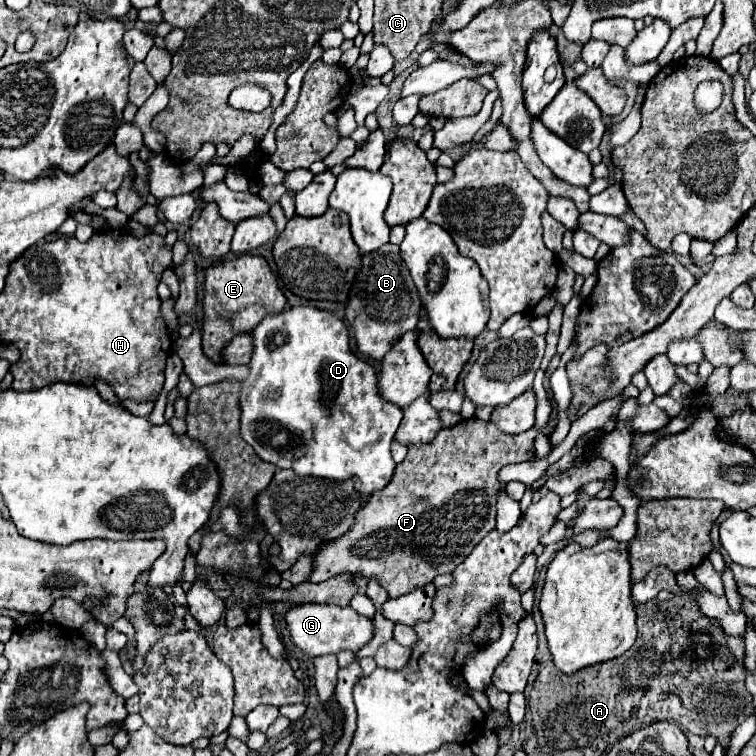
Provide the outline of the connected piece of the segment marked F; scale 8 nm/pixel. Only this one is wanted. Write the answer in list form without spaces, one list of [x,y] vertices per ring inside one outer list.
[[[471,418],[453,428],[443,428],[429,444],[411,446],[405,460],[397,464],[391,482],[377,490],[369,498],[367,506],[359,510],[353,530],[343,538],[319,548],[319,552],[313,556],[313,572],[309,582],[325,582],[341,572],[351,572],[355,576],[377,578],[387,590],[389,598],[399,598],[433,582],[433,578],[439,574],[453,572],[453,566],[461,564],[461,560],[465,560],[465,556],[469,556],[469,552],[481,542],[481,538],[495,528],[497,494],[505,488],[497,478],[499,470],[507,464],[529,460],[535,452],[533,442],[537,432],[551,436],[555,428],[557,426],[551,424],[545,424],[543,428],[533,426],[527,432],[511,436],[499,432],[499,428],[491,422]]]

